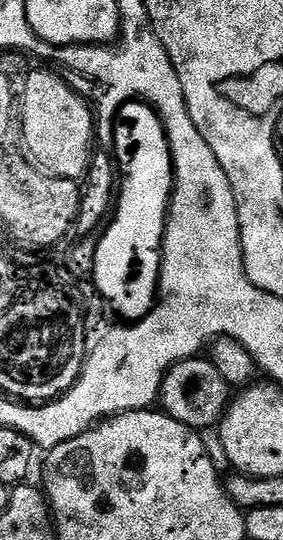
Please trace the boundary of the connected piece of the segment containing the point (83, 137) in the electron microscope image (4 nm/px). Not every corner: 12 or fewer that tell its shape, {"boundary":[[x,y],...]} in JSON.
{"boundary":[[31,73],[19,101],[30,160],[84,178],[93,134],[81,95]]}

